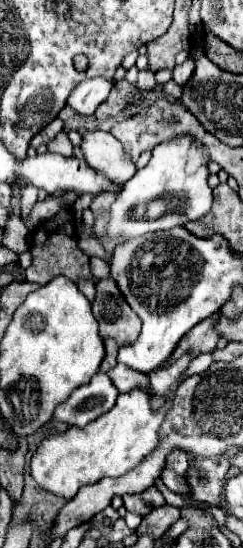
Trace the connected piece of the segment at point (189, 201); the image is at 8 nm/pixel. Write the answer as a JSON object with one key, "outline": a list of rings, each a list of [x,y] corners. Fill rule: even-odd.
{"outline":[[[187,136],[155,146],[149,164],[137,170],[135,176],[117,194],[117,200],[111,206],[111,218],[107,222],[107,230],[99,240],[101,242],[115,240],[123,244],[131,238],[139,238],[149,232],[169,230],[173,226],[183,226],[189,220],[199,220],[201,216],[205,216],[213,202],[213,194],[207,184],[207,176],[209,176],[207,162],[209,162],[209,154],[205,146]],[[157,200],[165,204],[163,214],[155,220],[147,220],[146,217],[142,219],[149,202],[157,202]]]}

